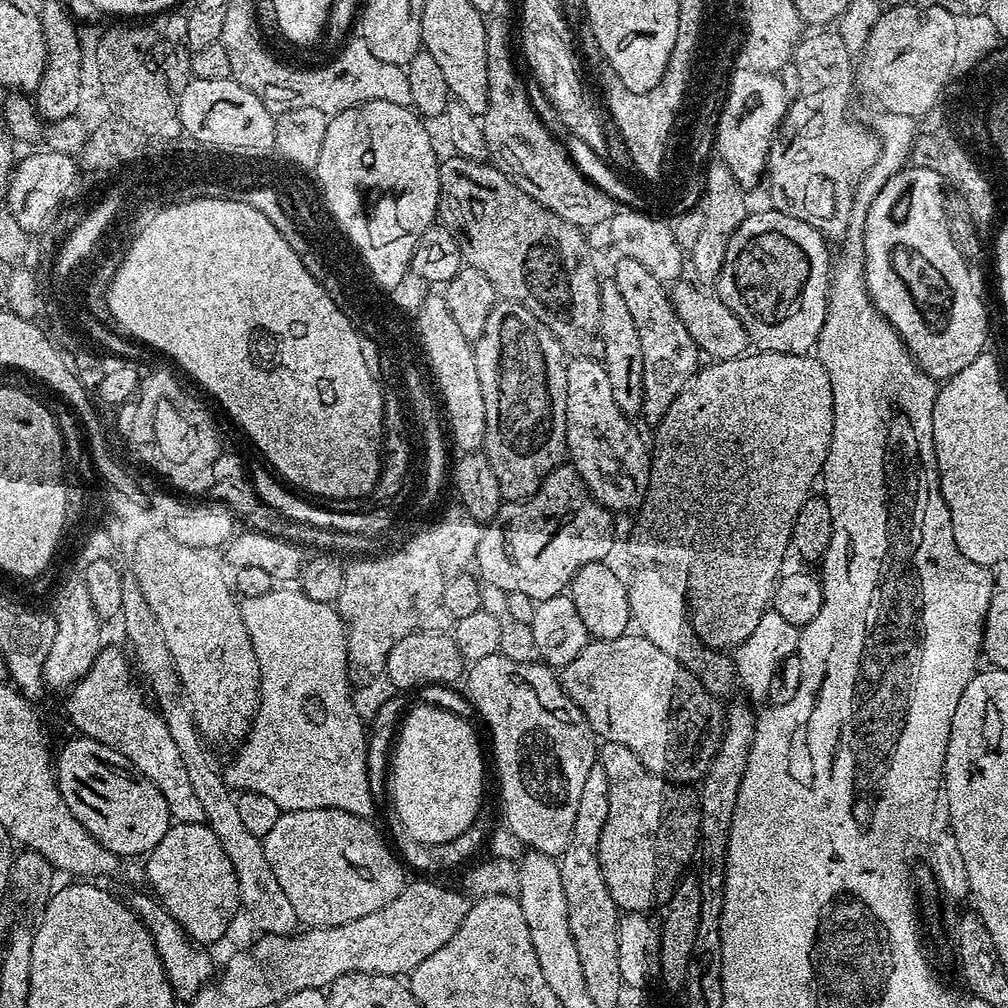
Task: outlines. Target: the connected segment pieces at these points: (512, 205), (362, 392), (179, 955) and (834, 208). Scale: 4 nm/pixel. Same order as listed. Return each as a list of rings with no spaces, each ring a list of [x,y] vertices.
[[[455,154],[449,157],[449,160],[439,161],[438,220],[456,237],[463,263],[478,270],[478,274],[486,274],[497,297],[530,310],[530,314],[534,314],[534,318],[538,318],[538,322],[542,322],[542,326],[546,326],[546,330],[554,334],[558,343],[565,342],[569,347],[575,348],[579,357],[591,357],[597,351],[598,344],[588,342],[590,316],[594,312],[594,304],[600,301],[600,283],[596,268],[588,257],[585,233],[530,198],[530,194],[521,190],[507,171],[497,168],[495,164],[467,160],[466,157]]]
[[[220,194],[214,198],[202,195],[198,201],[183,203],[172,208],[172,211],[164,212],[163,216],[156,220],[154,230],[144,233],[141,241],[136,241],[123,271],[120,275],[113,274],[116,288],[111,297],[112,309],[115,309],[112,319],[117,325],[120,323],[118,328],[121,333],[127,334],[141,345],[149,344],[150,347],[165,352],[177,364],[172,363],[181,373],[189,372],[228,411],[229,418],[252,439],[253,446],[265,456],[263,459],[289,485],[297,484],[292,486],[297,489],[305,488],[300,490],[323,496],[329,501],[355,500],[363,498],[368,491],[371,493],[377,487],[379,479],[376,472],[375,448],[376,431],[380,428],[380,396],[377,396],[377,383],[374,382],[372,365],[366,355],[365,346],[353,335],[356,326],[353,317],[347,316],[336,305],[339,303],[335,297],[327,293],[321,281],[316,279],[313,269],[308,269],[303,262],[302,256],[287,244],[286,238],[275,229],[270,220],[252,206],[236,202],[233,198],[223,200],[223,195]]]
[[[132,892],[126,896],[128,908],[148,927],[148,933],[152,935],[152,940],[160,951],[164,973],[168,976],[168,981],[172,983],[172,992],[177,1001],[190,1001],[198,994],[198,990],[202,990],[205,984],[213,979],[212,960],[204,953],[207,951],[201,945],[189,938],[184,927],[166,911],[155,895],[145,892]]]
[[[816,30],[813,36],[805,35],[796,46],[794,53],[794,97],[789,101],[787,114],[779,129],[772,137],[765,168],[764,187],[775,211],[789,214],[792,218],[806,222],[835,242],[843,239],[849,230],[852,219],[852,206],[856,199],[857,186],[873,168],[881,154],[880,137],[868,125],[862,126],[848,116],[848,102],[854,92],[856,72],[854,54],[842,42],[839,31]]]

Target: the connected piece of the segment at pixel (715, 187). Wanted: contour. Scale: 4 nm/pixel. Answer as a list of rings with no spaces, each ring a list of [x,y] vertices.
[[[712,162],[707,165],[704,174],[704,190],[702,197],[702,231],[699,232],[696,241],[690,245],[692,252],[692,268],[696,271],[695,279],[715,281],[716,275],[720,273],[720,267],[724,261],[726,254],[726,246],[730,242],[730,238],[734,234],[734,230],[738,230],[738,226],[742,226],[742,222],[750,215],[750,207],[748,208],[748,200],[745,189],[737,184],[734,174],[721,162]]]

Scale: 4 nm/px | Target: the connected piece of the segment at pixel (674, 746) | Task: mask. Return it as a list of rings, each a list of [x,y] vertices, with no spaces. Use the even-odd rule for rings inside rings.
[[[625,634],[618,638],[610,638],[609,640],[592,640],[572,662],[559,669],[558,679],[560,685],[564,688],[564,692],[574,702],[574,706],[578,706],[578,710],[582,710],[582,714],[586,718],[588,725],[592,727],[593,733],[601,741],[610,744],[621,744],[629,748],[638,758],[638,762],[642,766],[646,766],[648,772],[661,776],[663,780],[689,779],[691,782],[694,782],[694,777],[698,776],[704,768],[710,770],[710,762],[716,757],[717,750],[721,744],[721,738],[724,734],[725,711],[723,705],[717,697],[712,695],[710,690],[706,690],[705,686],[702,686],[702,682],[694,674],[686,670],[686,666],[666,654],[665,651],[658,650],[654,643],[648,641],[646,637],[639,634]]]

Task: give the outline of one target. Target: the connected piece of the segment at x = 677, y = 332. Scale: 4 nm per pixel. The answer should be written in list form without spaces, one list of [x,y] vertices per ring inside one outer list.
[[[623,258],[617,259],[616,262],[616,269],[610,272],[610,276],[615,280],[618,290],[622,290],[622,299],[626,301],[630,315],[634,318],[634,330],[638,330],[638,338],[642,342],[640,412],[649,426],[655,426],[666,414],[666,410],[670,410],[670,402],[678,398],[686,382],[690,382],[690,378],[698,371],[702,353],[694,338],[690,338],[688,328],[678,318],[665,285],[639,262]]]

